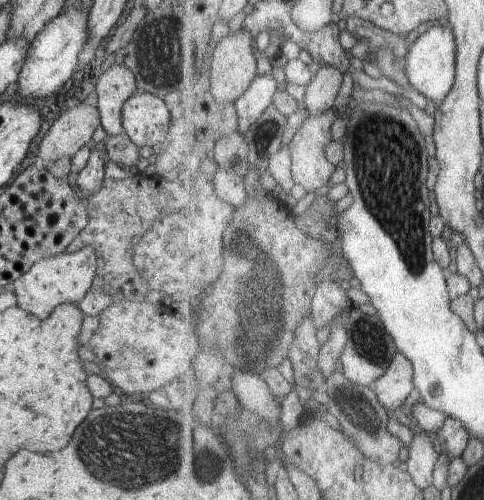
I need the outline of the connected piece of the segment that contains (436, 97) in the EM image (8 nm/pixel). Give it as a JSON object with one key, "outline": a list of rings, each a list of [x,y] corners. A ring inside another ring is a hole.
{"outline":[[[436,23],[419,37],[405,60],[409,78],[415,88],[437,105],[442,103],[455,86],[458,78],[458,40],[453,26]]]}

